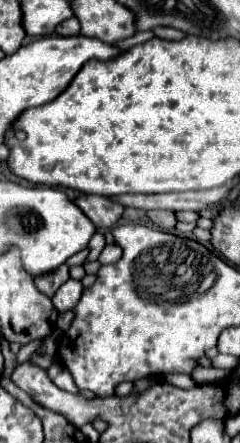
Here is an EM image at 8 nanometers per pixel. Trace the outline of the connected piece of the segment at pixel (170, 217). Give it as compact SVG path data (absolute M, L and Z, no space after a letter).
M149 211L147 217L149 217L149 221L153 225L157 225L163 231L171 231L175 227L175 223L177 223L175 215L171 211Z

